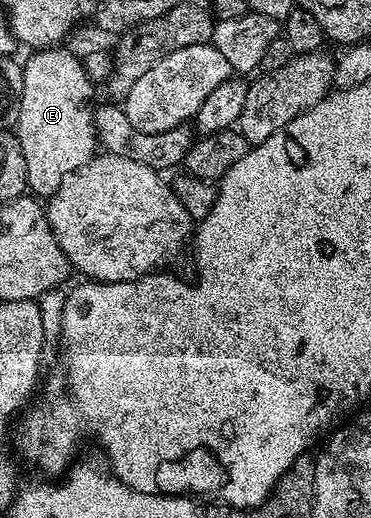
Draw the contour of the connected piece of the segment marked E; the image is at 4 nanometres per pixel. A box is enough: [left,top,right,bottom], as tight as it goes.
[16,48,96,200]

